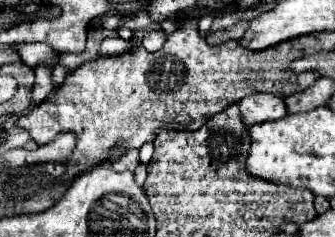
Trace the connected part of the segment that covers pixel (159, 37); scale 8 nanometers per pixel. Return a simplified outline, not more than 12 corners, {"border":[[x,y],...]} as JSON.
{"border":[[146,33],[142,47],[148,51],[162,49],[166,33]]}

